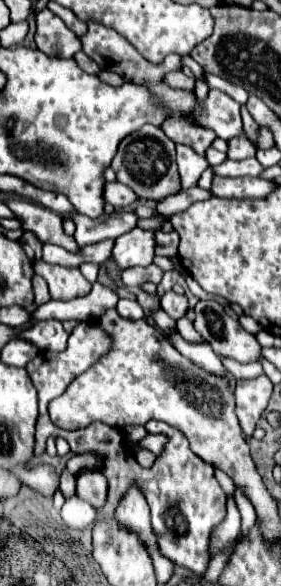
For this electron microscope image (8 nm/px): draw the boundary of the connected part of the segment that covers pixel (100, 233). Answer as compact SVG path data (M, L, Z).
M115 210L99 218L87 218L79 212L71 212L69 218L75 222L75 242L79 246L97 244L107 238L119 238L119 234L137 226L137 214L133 210Z

